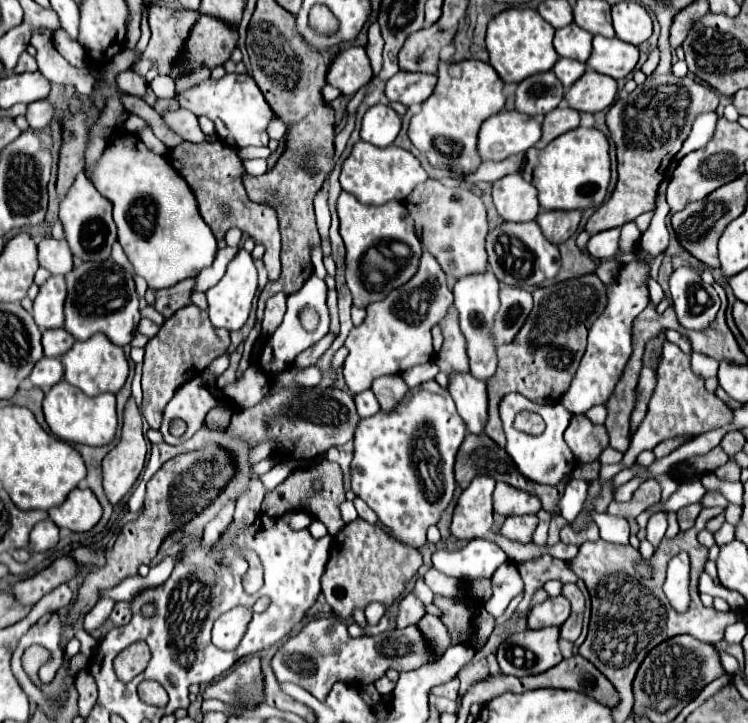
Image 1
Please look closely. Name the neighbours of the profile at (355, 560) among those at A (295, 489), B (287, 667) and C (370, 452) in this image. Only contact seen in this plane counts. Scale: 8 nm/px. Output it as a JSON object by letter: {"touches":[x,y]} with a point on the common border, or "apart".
{"A":{"touches":[339,531]},"B":{"touches":[340,616]},"C":{"touches":[396,540]}}

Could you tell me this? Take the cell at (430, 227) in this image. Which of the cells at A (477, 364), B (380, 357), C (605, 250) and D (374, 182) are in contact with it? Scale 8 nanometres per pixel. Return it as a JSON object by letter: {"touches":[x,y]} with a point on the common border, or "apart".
{"A":{"touches":[471,274]},"B":{"touches":[437,261]},"C":"apart","D":{"touches":[414,189]}}

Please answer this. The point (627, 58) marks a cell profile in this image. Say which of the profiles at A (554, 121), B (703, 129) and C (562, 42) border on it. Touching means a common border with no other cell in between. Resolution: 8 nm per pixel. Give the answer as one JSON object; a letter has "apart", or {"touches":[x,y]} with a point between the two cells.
{"A":"apart","B":"apart","C":{"touches":[591,49]}}

